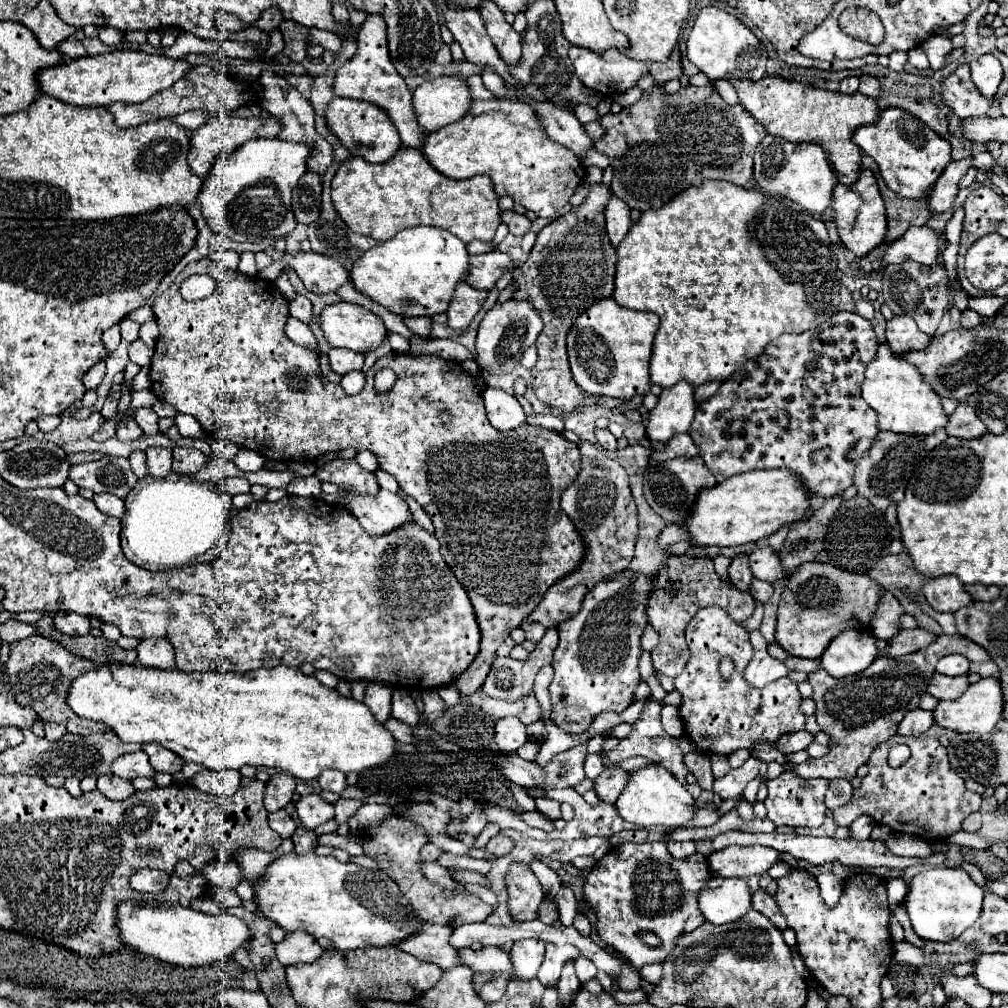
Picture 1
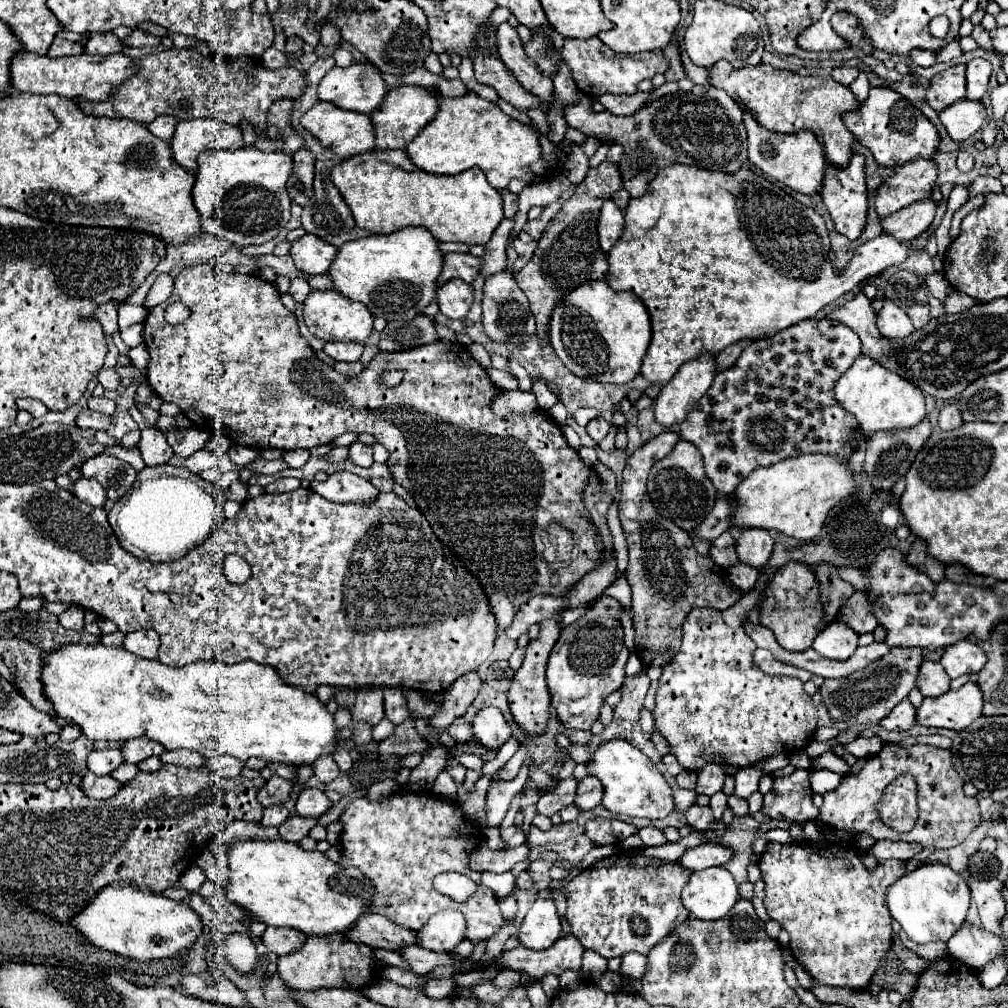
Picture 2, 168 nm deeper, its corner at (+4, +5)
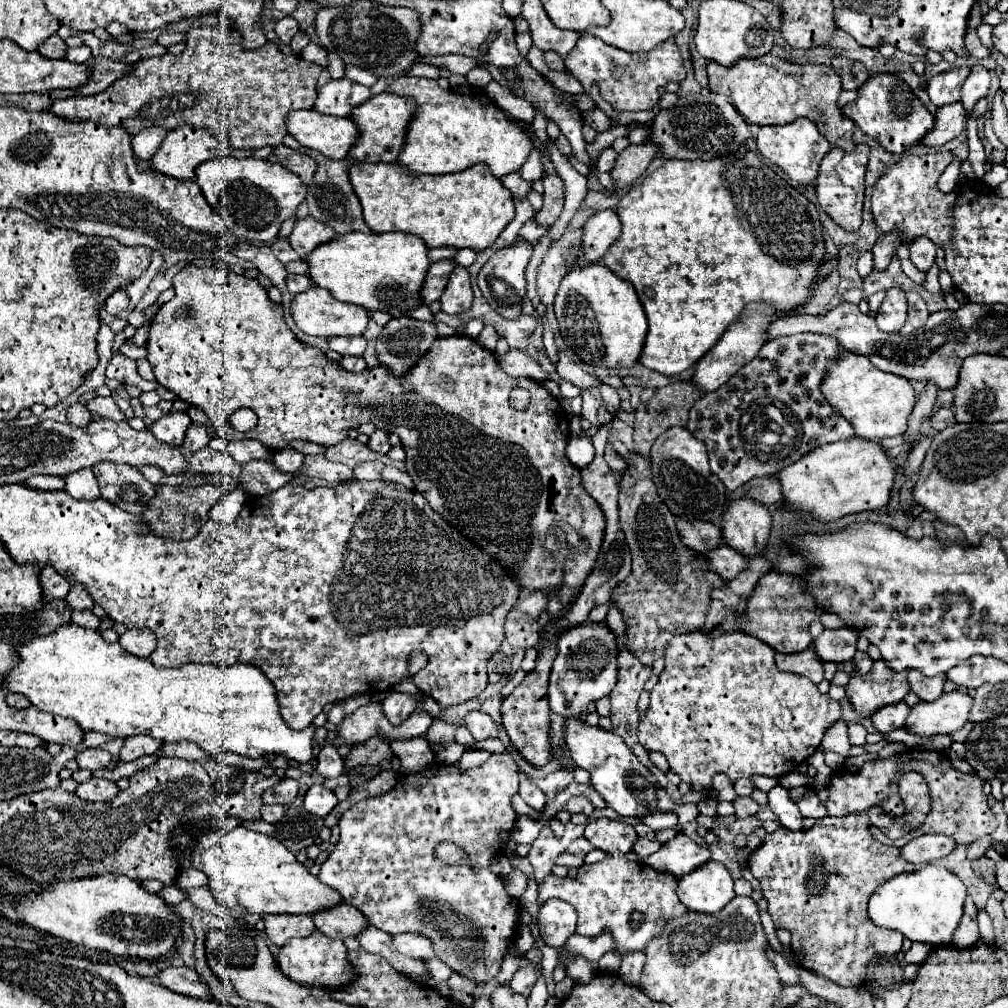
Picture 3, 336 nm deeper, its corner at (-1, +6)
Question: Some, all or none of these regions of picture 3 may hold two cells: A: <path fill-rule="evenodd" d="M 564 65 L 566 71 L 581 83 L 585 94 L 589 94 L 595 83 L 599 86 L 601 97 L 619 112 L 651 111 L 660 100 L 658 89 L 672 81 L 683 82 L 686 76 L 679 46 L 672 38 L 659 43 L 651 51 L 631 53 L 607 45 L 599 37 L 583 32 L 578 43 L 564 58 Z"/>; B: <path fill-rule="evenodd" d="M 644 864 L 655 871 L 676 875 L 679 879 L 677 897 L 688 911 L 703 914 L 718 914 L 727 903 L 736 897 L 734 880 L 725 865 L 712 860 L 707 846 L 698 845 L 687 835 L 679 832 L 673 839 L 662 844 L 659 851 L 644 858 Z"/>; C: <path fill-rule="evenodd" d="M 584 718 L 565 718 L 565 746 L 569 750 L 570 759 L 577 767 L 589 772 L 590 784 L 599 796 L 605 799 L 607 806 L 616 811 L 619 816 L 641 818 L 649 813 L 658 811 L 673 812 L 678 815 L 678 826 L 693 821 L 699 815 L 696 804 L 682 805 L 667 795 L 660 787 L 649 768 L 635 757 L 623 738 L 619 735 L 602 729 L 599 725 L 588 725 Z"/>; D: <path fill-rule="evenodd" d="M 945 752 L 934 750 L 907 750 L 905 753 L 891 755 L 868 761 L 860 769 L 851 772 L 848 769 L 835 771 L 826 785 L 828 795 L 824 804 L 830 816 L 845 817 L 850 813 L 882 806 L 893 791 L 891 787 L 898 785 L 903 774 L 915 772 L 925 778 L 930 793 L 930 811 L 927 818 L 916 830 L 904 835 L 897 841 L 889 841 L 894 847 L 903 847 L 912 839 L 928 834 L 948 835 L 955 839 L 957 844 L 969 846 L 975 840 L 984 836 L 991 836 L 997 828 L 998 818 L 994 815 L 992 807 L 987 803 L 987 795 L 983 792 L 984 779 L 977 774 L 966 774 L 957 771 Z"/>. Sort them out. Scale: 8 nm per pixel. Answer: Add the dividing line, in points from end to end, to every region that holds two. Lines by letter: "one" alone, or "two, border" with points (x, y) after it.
A: one
B: two, border (711, 860), (707, 860), (678, 878)
C: one
D: one

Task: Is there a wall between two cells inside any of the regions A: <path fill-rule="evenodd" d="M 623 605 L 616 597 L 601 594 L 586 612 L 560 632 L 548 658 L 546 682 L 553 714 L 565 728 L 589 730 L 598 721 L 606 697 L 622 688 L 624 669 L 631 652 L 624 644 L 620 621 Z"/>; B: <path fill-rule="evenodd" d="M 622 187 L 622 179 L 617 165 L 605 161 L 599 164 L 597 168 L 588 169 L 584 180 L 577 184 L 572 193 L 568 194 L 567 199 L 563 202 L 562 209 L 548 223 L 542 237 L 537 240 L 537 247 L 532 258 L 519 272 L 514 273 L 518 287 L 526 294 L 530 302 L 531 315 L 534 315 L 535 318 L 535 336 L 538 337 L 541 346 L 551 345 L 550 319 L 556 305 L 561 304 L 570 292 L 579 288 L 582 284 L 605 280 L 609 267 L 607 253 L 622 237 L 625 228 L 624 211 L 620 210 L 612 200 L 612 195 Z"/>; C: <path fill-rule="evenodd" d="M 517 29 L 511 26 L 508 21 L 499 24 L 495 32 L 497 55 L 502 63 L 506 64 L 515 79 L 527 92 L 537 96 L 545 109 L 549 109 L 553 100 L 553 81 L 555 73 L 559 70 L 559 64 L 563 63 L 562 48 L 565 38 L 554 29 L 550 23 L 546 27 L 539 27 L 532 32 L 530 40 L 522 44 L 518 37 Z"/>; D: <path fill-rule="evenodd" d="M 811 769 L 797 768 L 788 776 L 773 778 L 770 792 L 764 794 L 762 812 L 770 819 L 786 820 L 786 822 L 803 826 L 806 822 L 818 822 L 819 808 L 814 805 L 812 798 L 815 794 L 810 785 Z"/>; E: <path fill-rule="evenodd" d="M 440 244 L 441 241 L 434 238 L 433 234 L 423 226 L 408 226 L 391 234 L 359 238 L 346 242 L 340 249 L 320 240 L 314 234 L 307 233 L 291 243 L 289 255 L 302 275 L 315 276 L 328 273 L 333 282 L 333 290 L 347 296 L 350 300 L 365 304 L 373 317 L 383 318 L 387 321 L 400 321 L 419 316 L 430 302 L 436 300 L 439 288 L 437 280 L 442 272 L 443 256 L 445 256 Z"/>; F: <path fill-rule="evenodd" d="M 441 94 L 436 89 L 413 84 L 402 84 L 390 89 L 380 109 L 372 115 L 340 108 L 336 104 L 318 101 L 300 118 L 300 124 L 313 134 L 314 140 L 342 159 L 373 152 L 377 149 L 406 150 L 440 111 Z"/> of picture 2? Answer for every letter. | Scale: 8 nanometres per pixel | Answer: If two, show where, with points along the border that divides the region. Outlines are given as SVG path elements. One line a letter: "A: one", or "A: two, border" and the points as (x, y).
A: one
B: two, border (611, 199), (607, 198), (602, 203), (597, 221), (598, 243), (606, 253)
C: two, border (523, 44), (522, 47), (525, 54), (550, 79)
D: one
E: two, border (338, 249), (332, 261), (327, 272)
F: two, border (370, 115), (369, 118), (373, 124), (377, 148)

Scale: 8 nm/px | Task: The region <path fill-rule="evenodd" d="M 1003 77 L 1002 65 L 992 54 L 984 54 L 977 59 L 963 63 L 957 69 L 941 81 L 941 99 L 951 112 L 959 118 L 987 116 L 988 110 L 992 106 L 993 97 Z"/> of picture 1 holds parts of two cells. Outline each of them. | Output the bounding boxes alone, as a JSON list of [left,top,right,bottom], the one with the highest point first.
[[969,54,1003,99],[941,63,993,118]]

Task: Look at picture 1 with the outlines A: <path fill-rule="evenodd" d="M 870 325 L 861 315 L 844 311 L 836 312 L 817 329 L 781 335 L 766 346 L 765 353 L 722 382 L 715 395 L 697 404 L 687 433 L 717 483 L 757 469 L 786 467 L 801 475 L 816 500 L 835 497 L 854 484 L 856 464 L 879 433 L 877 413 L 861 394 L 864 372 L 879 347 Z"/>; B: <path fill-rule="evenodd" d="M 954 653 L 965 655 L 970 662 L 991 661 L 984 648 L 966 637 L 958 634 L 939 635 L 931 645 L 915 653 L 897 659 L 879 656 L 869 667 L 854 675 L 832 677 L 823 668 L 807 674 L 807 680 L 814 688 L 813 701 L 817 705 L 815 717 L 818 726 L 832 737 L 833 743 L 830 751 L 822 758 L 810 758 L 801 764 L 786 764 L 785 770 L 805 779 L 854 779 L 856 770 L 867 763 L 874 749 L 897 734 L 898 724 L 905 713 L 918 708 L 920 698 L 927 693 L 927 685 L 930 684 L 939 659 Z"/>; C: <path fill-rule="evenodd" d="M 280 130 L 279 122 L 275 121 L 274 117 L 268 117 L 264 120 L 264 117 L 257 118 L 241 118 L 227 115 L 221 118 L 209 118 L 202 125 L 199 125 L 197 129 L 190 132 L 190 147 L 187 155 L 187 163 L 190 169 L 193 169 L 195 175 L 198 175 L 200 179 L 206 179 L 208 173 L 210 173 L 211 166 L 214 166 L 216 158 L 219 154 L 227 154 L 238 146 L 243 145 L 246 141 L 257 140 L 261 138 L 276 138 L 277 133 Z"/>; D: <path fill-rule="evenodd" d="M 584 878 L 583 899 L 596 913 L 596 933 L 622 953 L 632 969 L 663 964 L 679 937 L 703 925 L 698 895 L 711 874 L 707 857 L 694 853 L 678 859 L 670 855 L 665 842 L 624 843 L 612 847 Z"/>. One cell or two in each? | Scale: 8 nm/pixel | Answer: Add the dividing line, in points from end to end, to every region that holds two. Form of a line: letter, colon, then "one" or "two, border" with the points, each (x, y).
A: one
B: one
C: one
D: one

